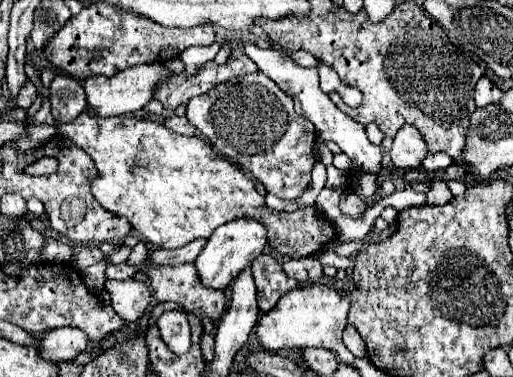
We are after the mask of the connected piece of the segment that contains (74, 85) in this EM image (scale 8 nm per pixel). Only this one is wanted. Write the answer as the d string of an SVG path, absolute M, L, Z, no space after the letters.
M57 74L49 86L51 114L55 122L71 122L85 108L85 92L81 82L65 74Z

